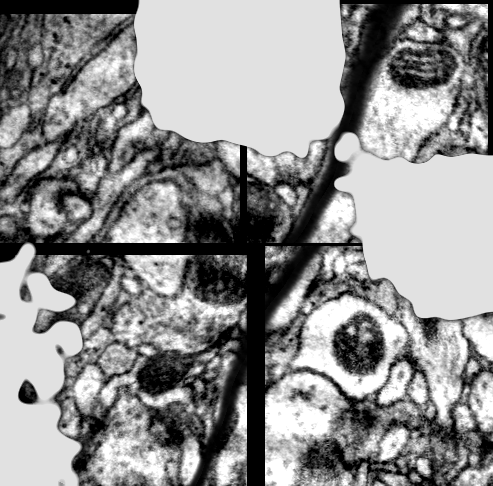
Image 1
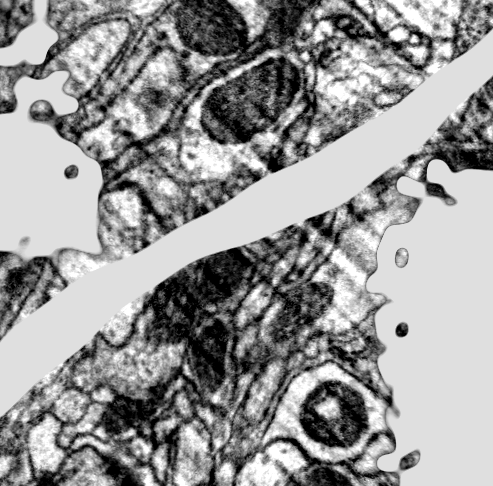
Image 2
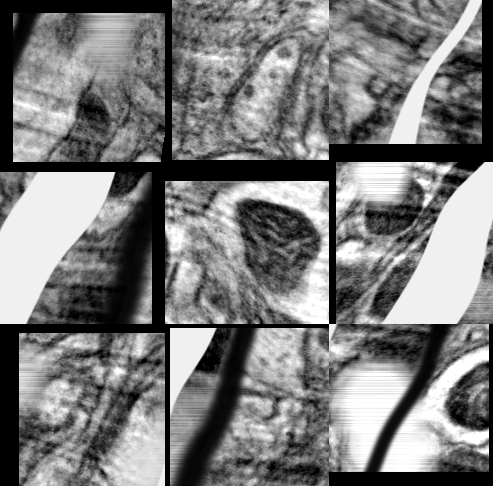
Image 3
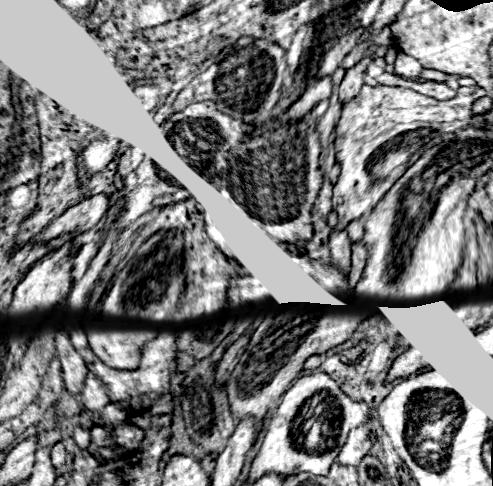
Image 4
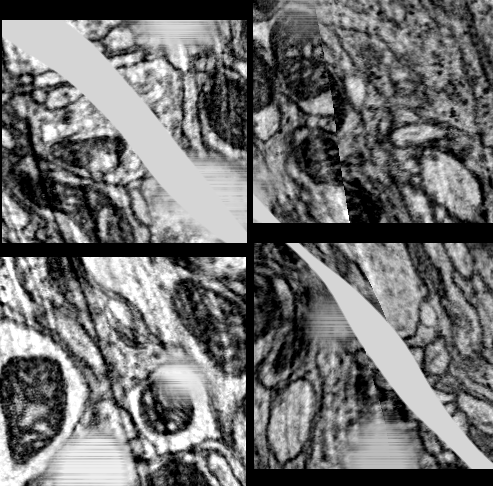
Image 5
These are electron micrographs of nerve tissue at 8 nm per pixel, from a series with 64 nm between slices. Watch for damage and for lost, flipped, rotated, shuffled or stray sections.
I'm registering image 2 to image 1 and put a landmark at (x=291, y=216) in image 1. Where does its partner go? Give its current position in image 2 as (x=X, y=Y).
(x=260, y=270)

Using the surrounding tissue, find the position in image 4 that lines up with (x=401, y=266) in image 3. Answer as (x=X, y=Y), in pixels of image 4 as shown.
(x=242, y=154)

